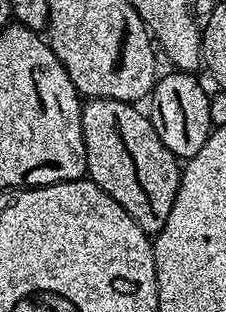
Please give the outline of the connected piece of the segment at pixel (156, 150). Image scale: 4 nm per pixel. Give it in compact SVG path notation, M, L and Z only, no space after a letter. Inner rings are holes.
M88 98L82 103L81 128L85 140L87 157L86 177L95 182L109 195L135 223L149 236L158 234L169 220L169 211L177 196L180 159L157 136L155 123L146 113L142 114L138 105L109 100L108 98Z

